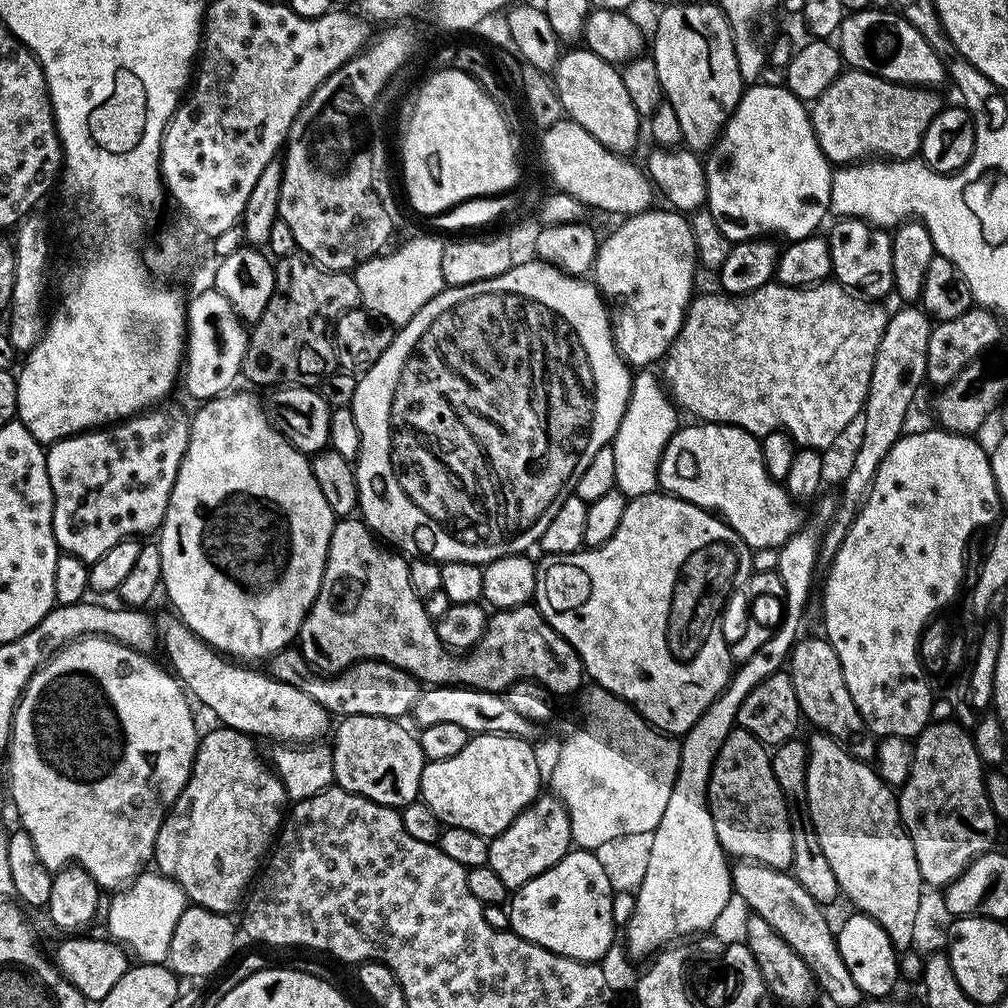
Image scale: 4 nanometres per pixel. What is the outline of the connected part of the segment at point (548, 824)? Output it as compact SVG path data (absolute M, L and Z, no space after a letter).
M541 794L506 830L489 839L487 865L509 890L515 890L530 882L530 878L538 878L538 874L550 870L572 847L570 814L566 806L554 795Z

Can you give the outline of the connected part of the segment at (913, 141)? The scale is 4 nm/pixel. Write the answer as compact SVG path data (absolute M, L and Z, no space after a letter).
M845 70L811 105L812 129L828 163L847 166L873 158L911 160L919 153L926 126L940 113L939 91L895 84L869 72Z

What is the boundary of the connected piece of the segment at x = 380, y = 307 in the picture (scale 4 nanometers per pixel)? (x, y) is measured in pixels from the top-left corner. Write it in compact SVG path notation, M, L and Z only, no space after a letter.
M416 236L401 248L393 247L379 256L371 256L356 265L354 275L360 291L360 303L373 316L393 325L402 326L430 298L443 292L446 285L442 278L442 254L445 241L436 236Z

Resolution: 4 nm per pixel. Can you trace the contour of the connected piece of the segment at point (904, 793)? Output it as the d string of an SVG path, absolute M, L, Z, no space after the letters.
M955 719L938 721L936 723L929 722L929 724L914 737L913 765L910 766L908 780L905 781L903 787L899 789L898 803L900 805L900 822L903 824L904 829L908 831L908 837L914 846L914 858L918 858L920 876L924 879L924 883L929 889L937 888L937 890L943 890L947 888L950 882L954 882L964 873L966 866L970 866L970 862L974 862L974 858L978 858L983 852L993 851L995 844L992 843L996 840L996 827L998 827L998 821L994 814L994 810L990 810L990 798L986 798L986 786L984 785L985 775L986 766L978 758L978 750L974 750L971 731Z

